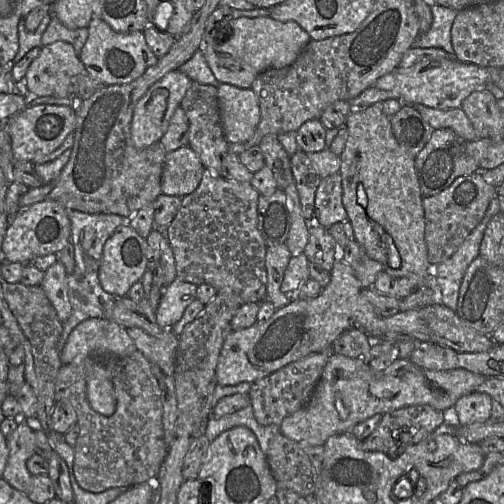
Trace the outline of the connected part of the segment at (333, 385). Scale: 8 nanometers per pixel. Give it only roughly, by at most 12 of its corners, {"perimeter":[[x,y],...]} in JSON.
{"perimeter":[[333,353],[279,429],[317,446],[408,406],[451,412],[484,375]]}

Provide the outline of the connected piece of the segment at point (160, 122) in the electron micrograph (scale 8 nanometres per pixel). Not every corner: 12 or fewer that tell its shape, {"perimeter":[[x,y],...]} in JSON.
{"perimeter":[[178,69],[137,102],[131,137],[137,149],[161,139],[191,79]]}

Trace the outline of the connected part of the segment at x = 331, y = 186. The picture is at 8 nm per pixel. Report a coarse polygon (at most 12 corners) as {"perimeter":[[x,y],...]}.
{"perimeter":[[339,172],[321,178],[310,224],[348,220]]}

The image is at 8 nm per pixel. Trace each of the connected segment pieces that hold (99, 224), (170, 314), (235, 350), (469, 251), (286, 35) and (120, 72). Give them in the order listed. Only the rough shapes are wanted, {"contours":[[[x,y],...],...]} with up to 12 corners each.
{"contours":[[[67,211],[75,269],[67,274],[72,311],[59,352],[89,318],[103,318],[98,270],[103,247],[129,219]],[[176,278],[160,288],[156,322],[177,323],[197,287]],[[339,256],[316,298],[232,331],[217,384],[253,384],[332,347],[351,327],[387,331]],[[490,203],[457,251],[432,265],[440,304],[456,311],[463,277],[480,255],[488,222],[500,211]],[[231,20],[199,50],[220,83],[251,88],[310,42],[295,21]],[[93,17],[80,60],[104,85],[140,77],[158,58],[143,32]]]}

